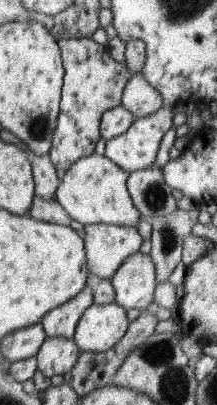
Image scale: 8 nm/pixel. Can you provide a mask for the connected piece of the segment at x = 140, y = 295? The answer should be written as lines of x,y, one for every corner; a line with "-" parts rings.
137,251
128,256
111,278
116,290
115,302
125,310
145,310
154,300
156,270
150,254

